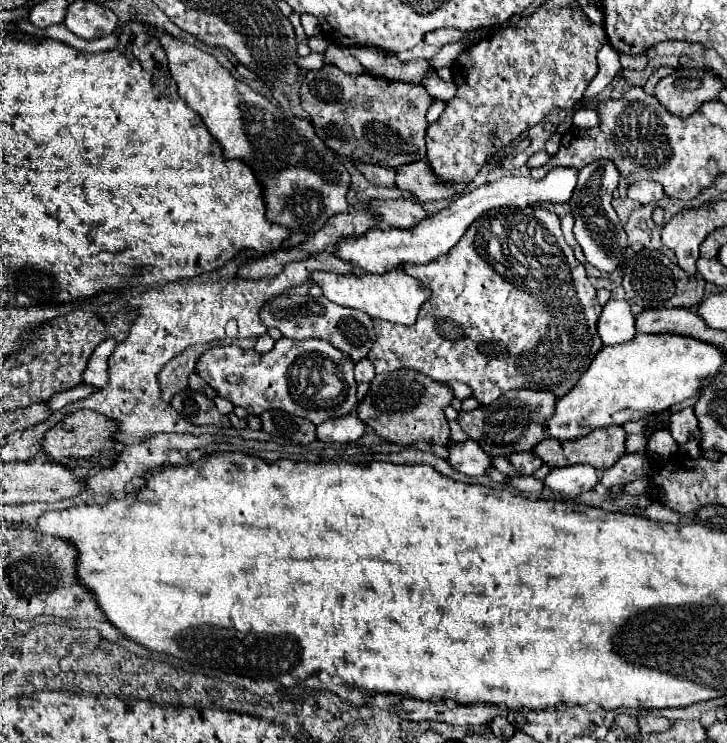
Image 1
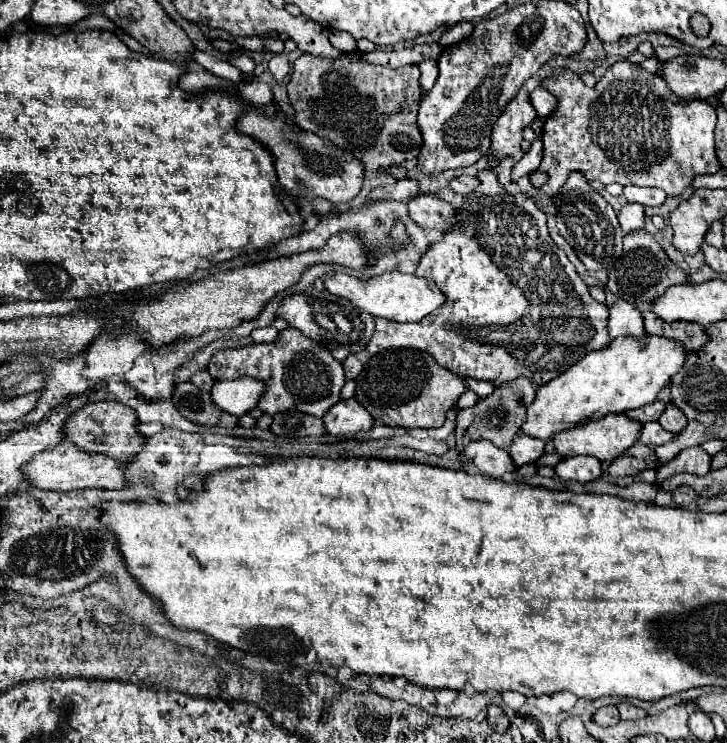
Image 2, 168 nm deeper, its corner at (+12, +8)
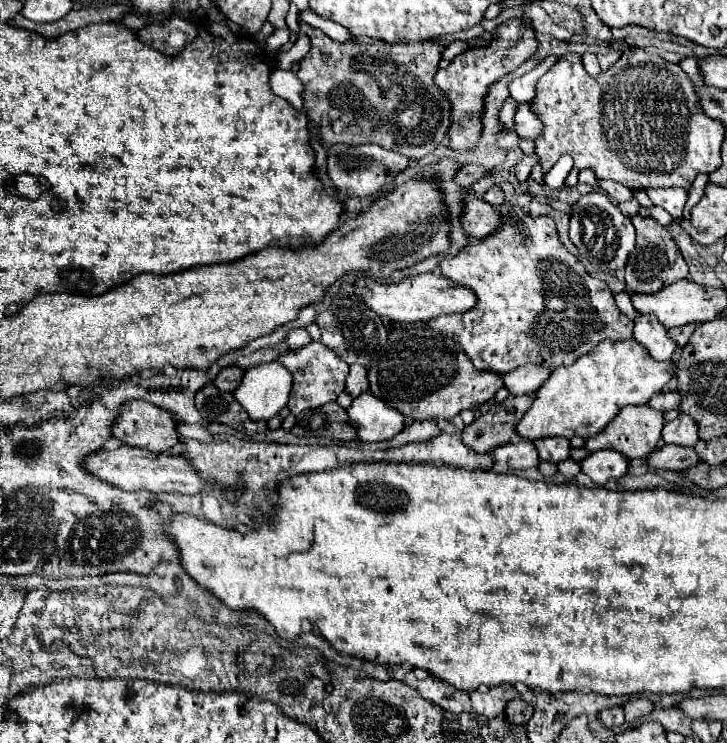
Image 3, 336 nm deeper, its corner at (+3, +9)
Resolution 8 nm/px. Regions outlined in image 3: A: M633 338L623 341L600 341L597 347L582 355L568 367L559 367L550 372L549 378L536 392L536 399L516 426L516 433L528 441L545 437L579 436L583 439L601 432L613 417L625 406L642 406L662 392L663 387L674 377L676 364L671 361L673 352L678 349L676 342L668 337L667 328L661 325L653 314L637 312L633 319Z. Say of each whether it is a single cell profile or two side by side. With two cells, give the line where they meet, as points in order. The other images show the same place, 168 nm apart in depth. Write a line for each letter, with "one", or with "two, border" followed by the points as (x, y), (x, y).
A: two, border (631, 338), (634, 338), (651, 356), (658, 360), (670, 360)

